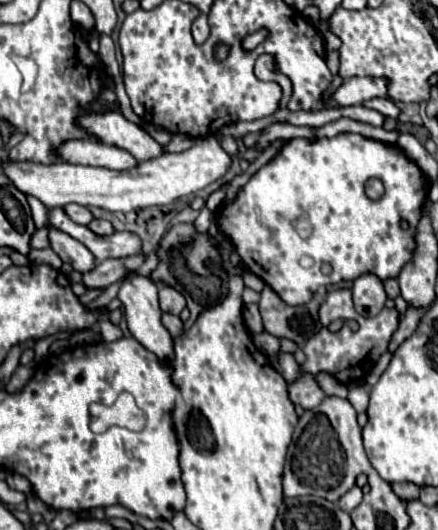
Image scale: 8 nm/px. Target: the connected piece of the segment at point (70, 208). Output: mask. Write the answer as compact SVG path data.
M66 205L64 209L70 215L70 219L74 219L80 225L88 225L94 219L94 215L86 207L82 207L82 205Z

